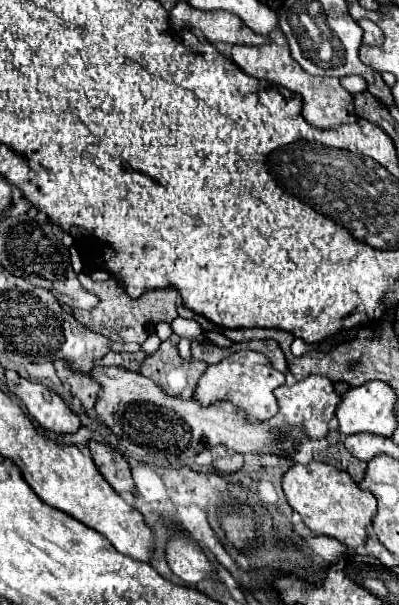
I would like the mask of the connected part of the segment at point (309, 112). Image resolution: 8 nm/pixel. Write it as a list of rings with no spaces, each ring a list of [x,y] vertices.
[[[236,44],[232,48],[232,60],[250,76],[260,78],[260,80],[270,80],[274,84],[282,84],[284,88],[300,94],[304,98],[304,116],[310,124],[318,128],[332,128],[334,124],[348,124],[356,122],[358,116],[354,112],[352,104],[352,94],[346,92],[340,84],[338,78],[318,78],[310,76],[304,72],[304,68],[298,68],[298,62],[294,62],[290,48],[288,46],[278,46],[278,44],[264,44],[264,46],[246,46],[246,44]]]

